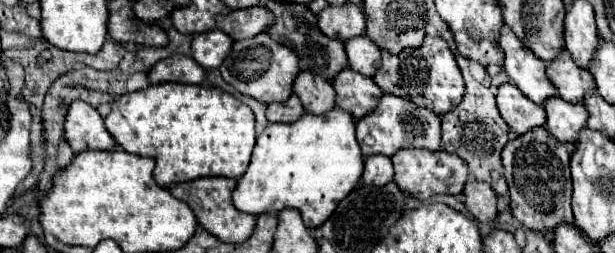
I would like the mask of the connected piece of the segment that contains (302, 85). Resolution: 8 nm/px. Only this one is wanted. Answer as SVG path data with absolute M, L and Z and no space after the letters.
M310 71L298 73L294 81L294 93L300 97L304 109L312 115L322 115L330 109L334 109L336 93L330 81L322 79L320 75L314 75Z

